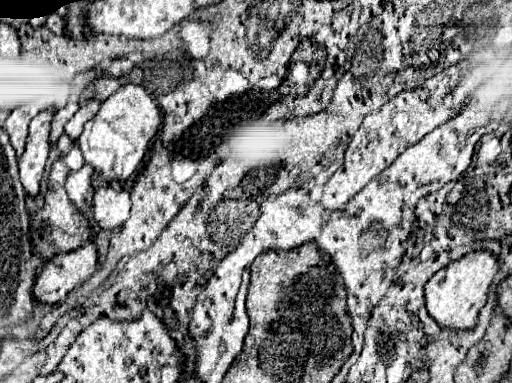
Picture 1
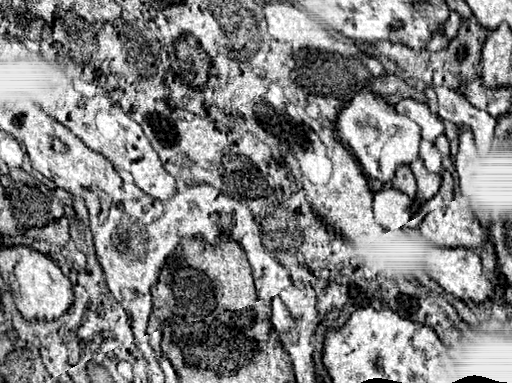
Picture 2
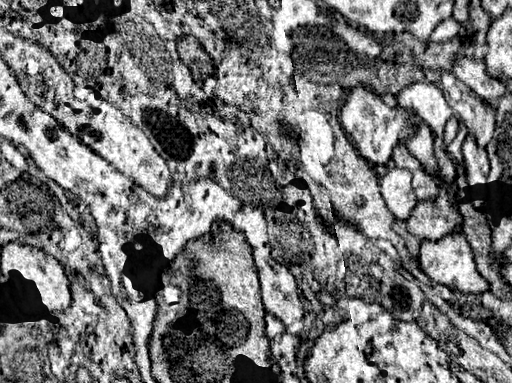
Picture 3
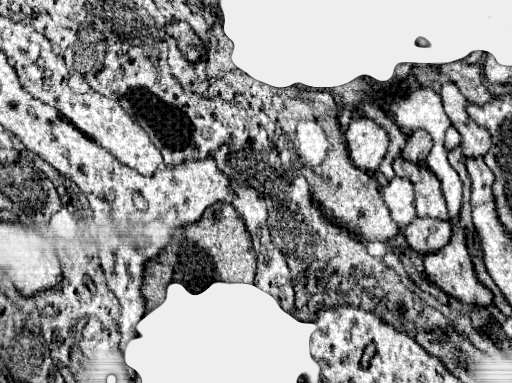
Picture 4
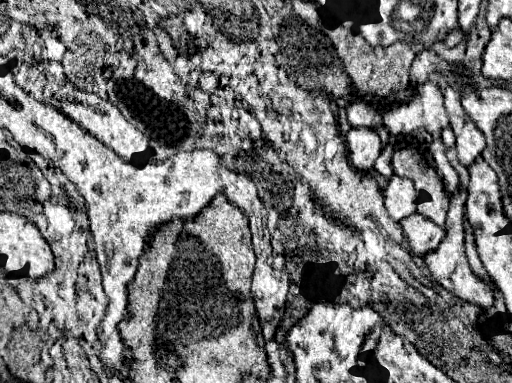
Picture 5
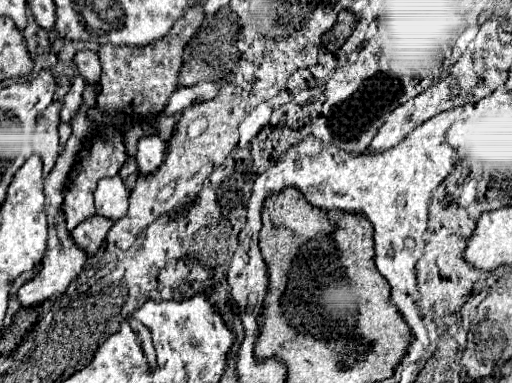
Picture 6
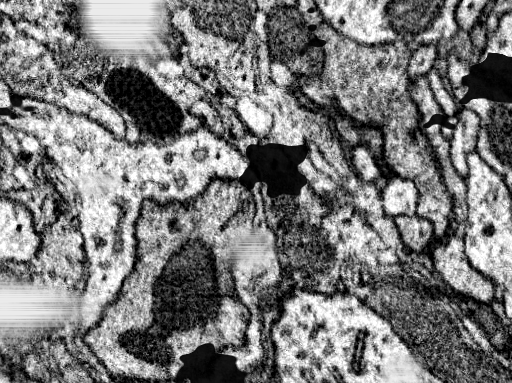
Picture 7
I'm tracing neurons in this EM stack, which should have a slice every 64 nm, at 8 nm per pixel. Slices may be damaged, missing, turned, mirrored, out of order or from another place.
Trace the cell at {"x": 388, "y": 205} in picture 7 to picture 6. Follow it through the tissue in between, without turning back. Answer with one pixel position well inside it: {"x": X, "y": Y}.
{"x": 111, "y": 194}

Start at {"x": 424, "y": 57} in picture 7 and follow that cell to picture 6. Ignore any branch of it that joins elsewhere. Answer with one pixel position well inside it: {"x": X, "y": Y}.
{"x": 87, "y": 65}

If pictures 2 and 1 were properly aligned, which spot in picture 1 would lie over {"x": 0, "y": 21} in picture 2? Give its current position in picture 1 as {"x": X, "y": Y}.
{"x": 504, "y": 18}

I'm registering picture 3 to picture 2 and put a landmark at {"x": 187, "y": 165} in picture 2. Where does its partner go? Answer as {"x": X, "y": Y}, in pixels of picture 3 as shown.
{"x": 196, "y": 173}

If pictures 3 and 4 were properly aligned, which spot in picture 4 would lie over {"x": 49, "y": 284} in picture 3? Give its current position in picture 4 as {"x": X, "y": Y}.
{"x": 48, "y": 273}

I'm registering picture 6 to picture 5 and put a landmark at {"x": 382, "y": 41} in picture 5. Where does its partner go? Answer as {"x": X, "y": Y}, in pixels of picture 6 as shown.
{"x": 129, "y": 41}

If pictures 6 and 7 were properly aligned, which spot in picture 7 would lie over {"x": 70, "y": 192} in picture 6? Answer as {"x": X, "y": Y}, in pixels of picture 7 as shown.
{"x": 441, "y": 192}

